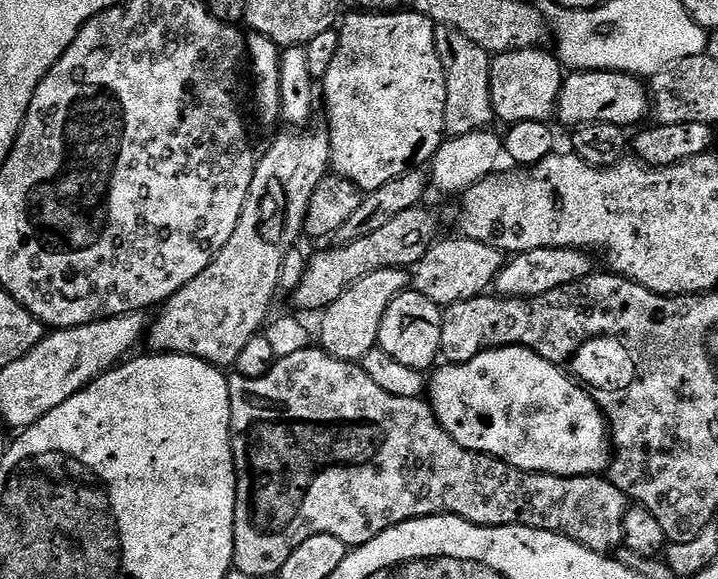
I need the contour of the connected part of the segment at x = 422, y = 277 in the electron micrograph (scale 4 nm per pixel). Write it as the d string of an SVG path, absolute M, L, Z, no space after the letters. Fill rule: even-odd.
M437 239L430 250L415 264L410 272L410 284L415 291L421 292L430 302L447 306L485 295L495 285L496 275L506 263L505 253L493 244L483 244L477 240Z

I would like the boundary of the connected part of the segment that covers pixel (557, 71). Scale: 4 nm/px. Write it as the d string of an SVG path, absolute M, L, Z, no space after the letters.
M537 46L526 50L499 53L493 59L490 70L490 102L492 115L497 121L501 120L504 126L511 126L518 122L545 122L551 121L556 114L556 103L564 85L566 75L559 59L551 51L543 52L543 47Z

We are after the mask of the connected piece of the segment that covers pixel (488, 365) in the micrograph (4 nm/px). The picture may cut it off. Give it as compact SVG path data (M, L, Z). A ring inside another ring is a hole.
M519 346L490 348L470 358L470 362L441 363L432 374L426 384L426 399L446 434L458 446L493 456L523 472L545 472L551 476L607 473L614 449L604 413L565 369L554 366L537 352Z

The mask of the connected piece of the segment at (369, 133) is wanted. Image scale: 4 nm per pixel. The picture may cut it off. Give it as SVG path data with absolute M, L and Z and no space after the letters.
M352 10L347 14L349 16L345 20L343 17L342 23L338 28L340 33L338 54L334 54L334 62L330 65L330 70L326 70L322 81L322 104L324 100L324 108L328 111L326 127L328 137L330 138L330 154L332 155L331 171L343 179L354 182L354 186L358 186L361 192L367 194L378 190L382 186L386 186L386 182L390 182L394 178L406 174L413 166L427 165L431 161L433 154L444 143L446 139L446 133L444 131L446 74L442 70L442 62L438 58L438 50L436 49L437 25L433 24L430 18L426 18L422 14L411 10L389 10L386 12Z

